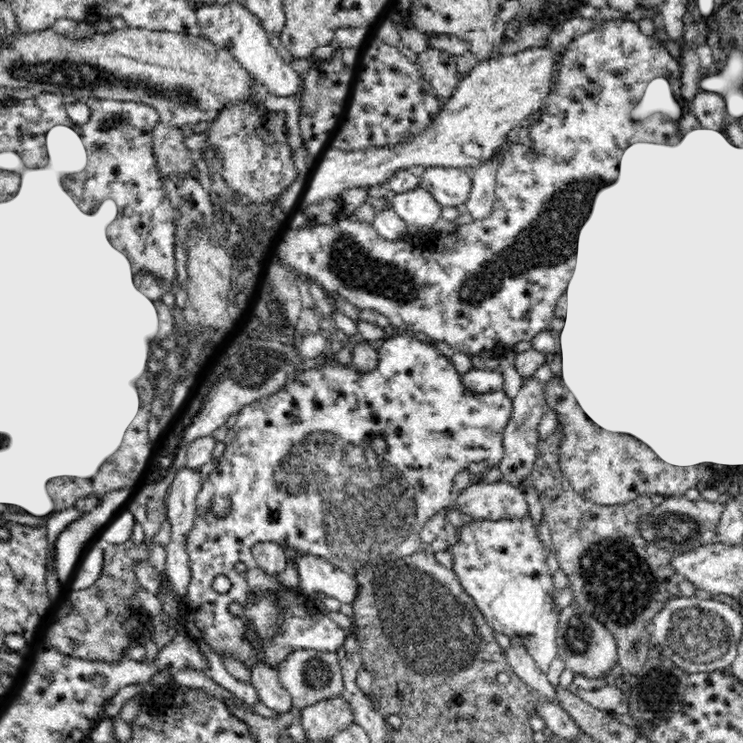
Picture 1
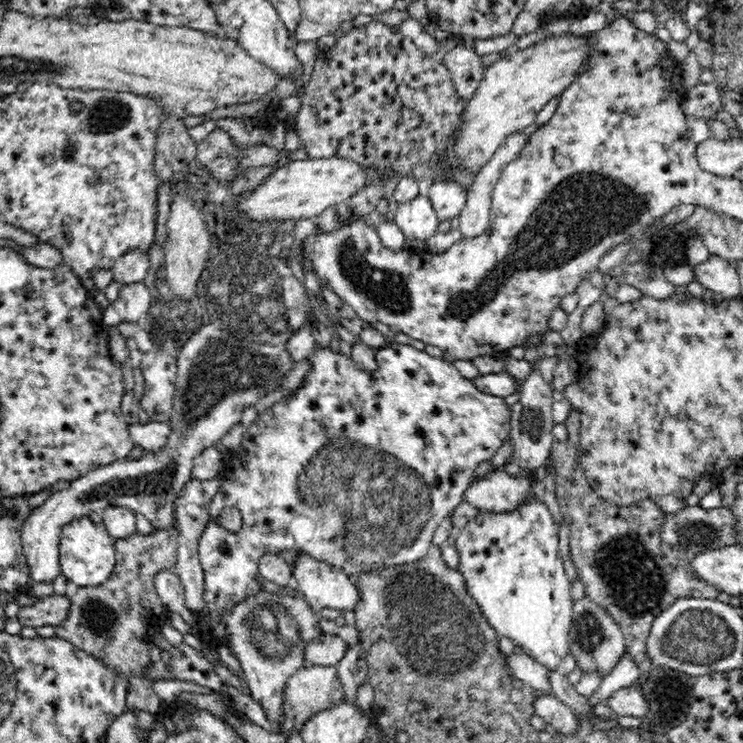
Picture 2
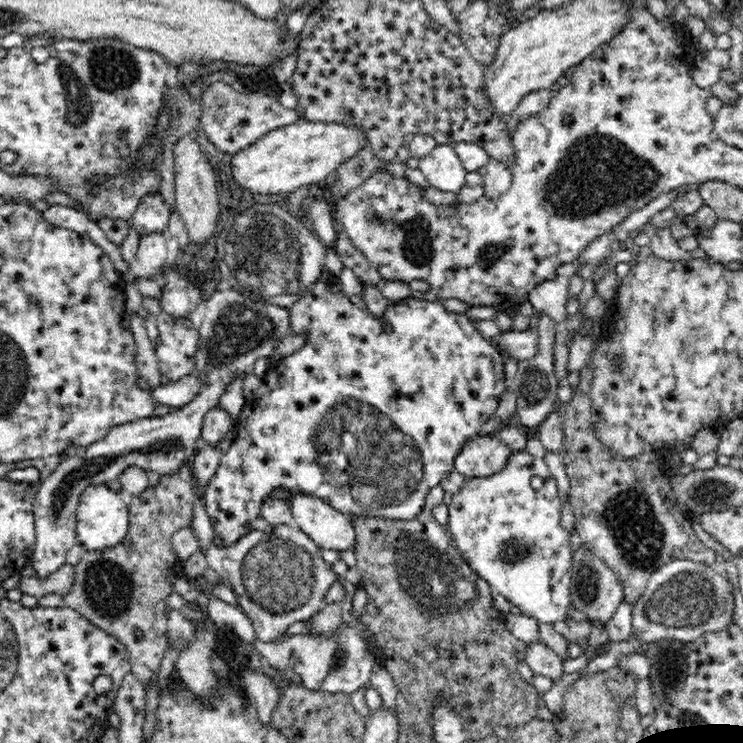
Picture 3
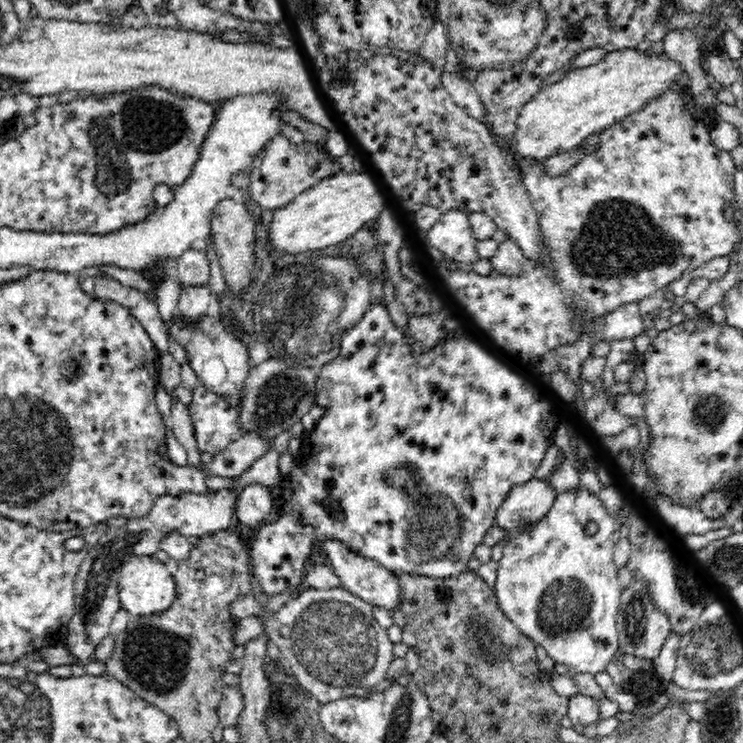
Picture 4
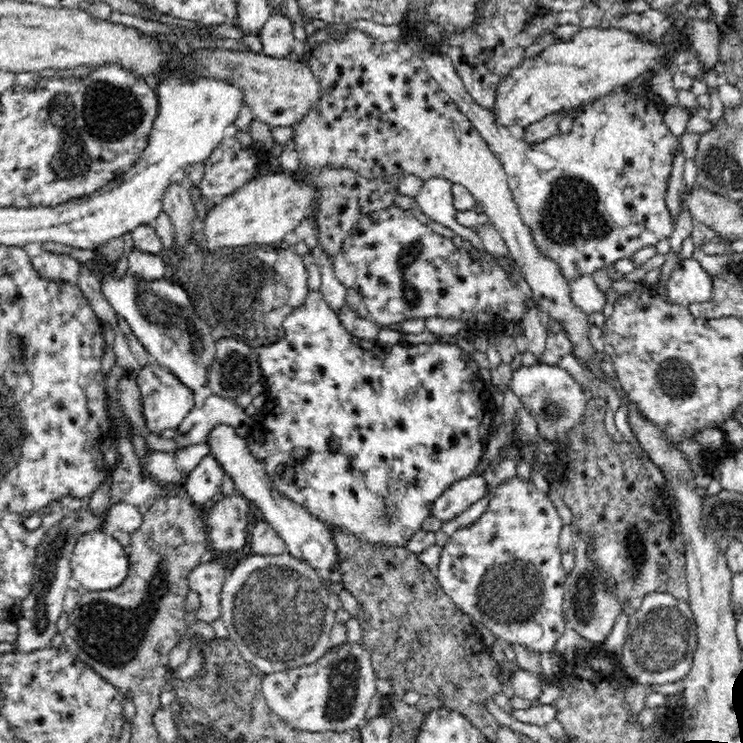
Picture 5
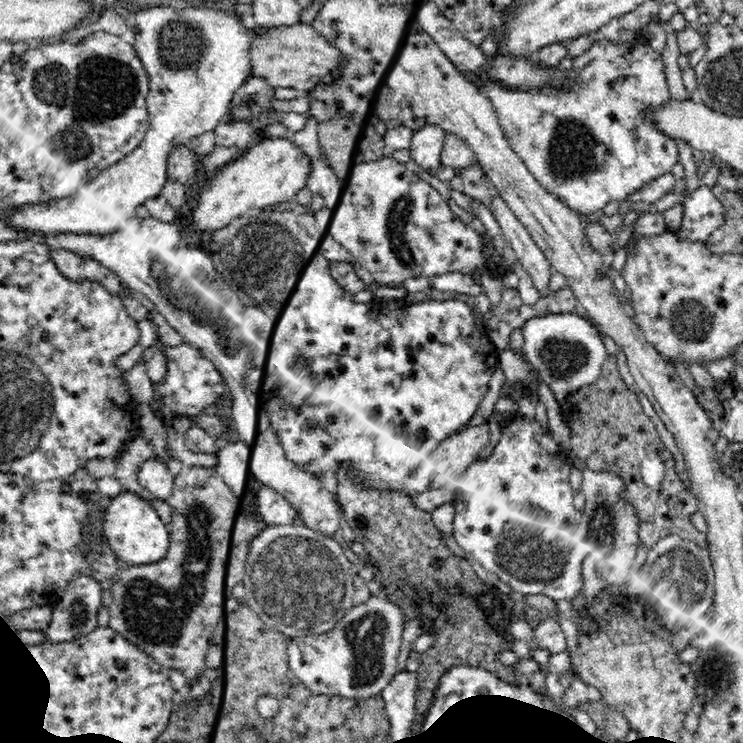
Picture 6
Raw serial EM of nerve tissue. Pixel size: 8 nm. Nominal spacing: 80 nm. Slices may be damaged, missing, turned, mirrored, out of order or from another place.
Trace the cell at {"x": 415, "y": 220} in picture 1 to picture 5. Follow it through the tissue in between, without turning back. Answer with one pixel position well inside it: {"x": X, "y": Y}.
{"x": 435, "y": 199}

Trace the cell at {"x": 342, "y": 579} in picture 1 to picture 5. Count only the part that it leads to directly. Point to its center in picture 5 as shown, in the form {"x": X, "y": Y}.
{"x": 308, "y": 539}

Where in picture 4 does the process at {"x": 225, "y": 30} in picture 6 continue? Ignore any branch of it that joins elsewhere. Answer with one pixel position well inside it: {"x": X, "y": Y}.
{"x": 245, "y": 127}

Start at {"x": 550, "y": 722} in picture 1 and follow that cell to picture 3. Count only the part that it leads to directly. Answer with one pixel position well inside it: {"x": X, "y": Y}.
{"x": 541, "y": 660}

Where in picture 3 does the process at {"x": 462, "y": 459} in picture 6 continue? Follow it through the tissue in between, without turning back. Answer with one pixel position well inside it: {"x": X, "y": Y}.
{"x": 483, "y": 456}

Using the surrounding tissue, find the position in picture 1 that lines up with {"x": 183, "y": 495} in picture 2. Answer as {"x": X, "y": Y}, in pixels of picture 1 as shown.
{"x": 175, "y": 489}

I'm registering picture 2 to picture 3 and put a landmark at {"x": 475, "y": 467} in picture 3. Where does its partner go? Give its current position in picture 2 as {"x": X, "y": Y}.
{"x": 480, "y": 501}

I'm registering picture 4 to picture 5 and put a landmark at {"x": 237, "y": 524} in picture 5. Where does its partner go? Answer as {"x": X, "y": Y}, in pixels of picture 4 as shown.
{"x": 286, "y": 557}

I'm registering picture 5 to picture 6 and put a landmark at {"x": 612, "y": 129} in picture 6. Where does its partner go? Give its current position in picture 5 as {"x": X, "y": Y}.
{"x": 608, "y": 194}

